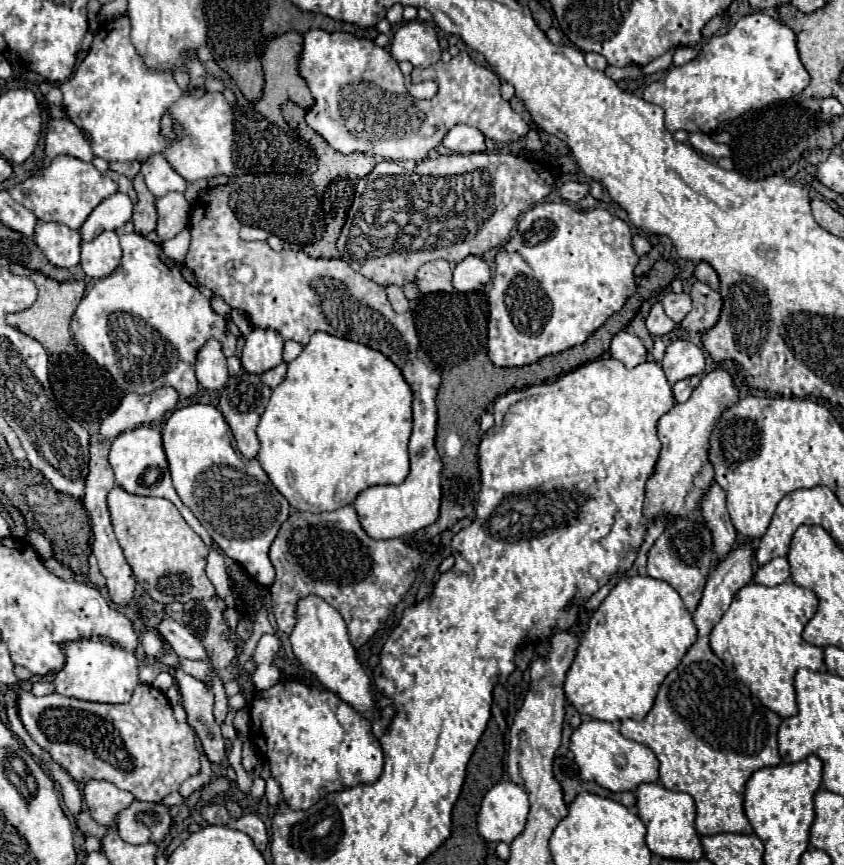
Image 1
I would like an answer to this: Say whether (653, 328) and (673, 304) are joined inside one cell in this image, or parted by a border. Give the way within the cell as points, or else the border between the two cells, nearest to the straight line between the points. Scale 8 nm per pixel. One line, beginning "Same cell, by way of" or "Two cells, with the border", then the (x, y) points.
Two cells, with the border (659, 299), (663, 304), (664, 312), (678, 326)

